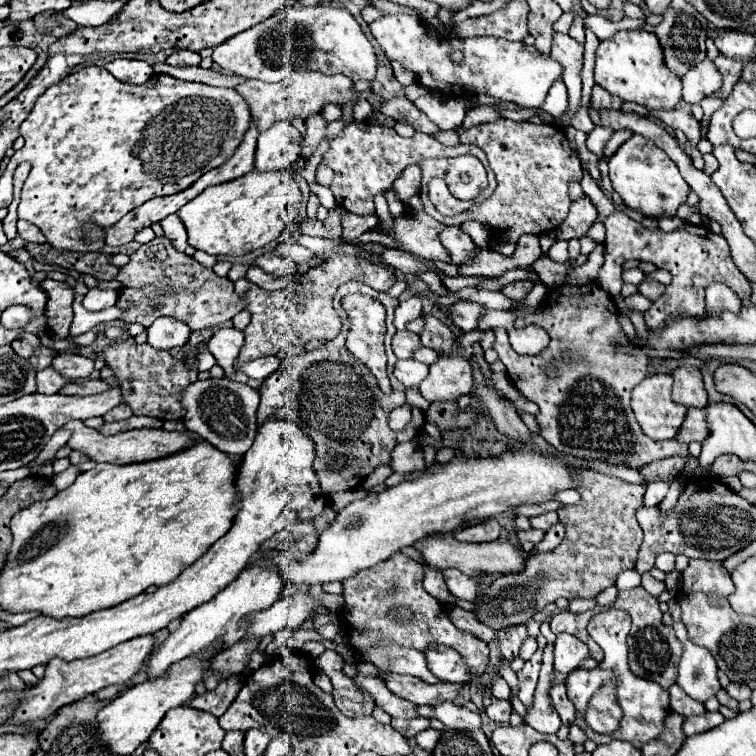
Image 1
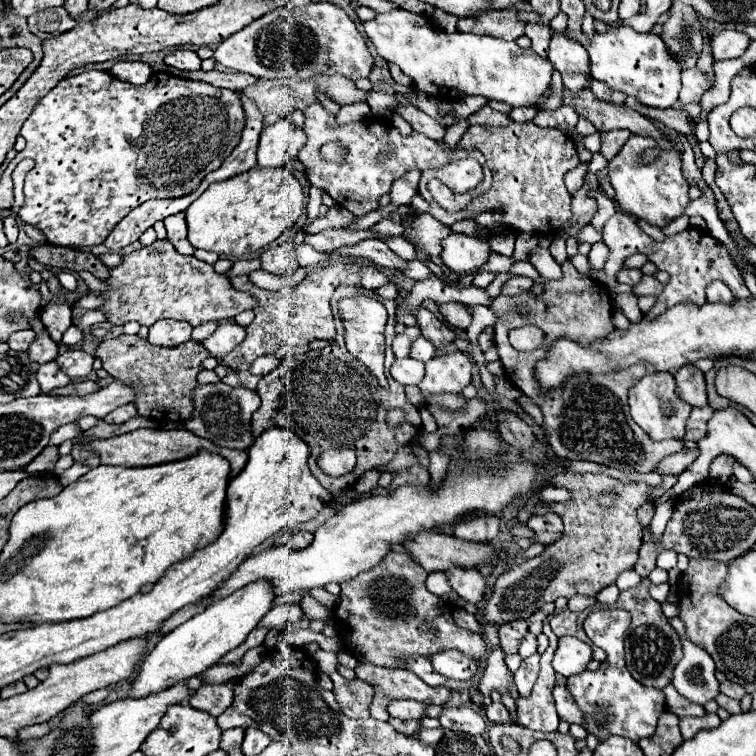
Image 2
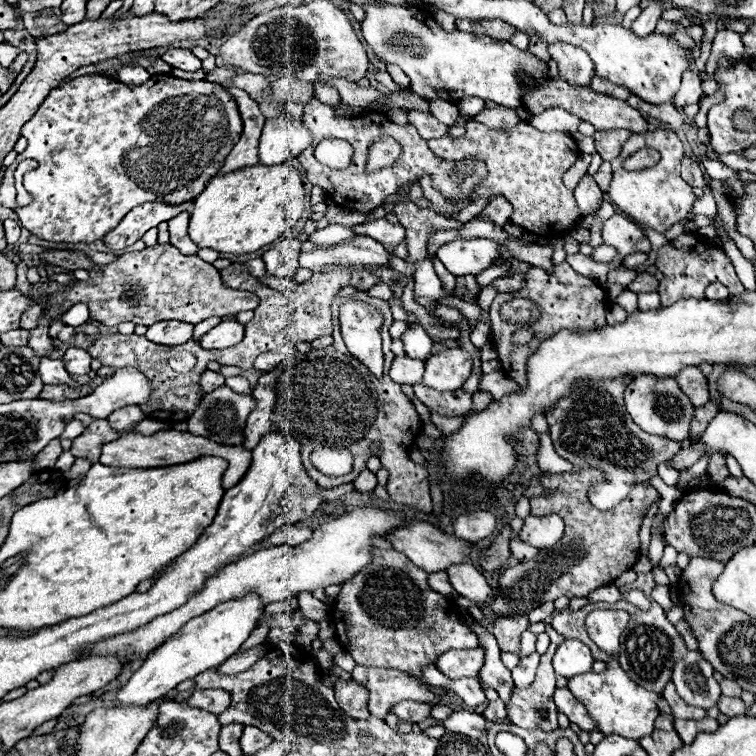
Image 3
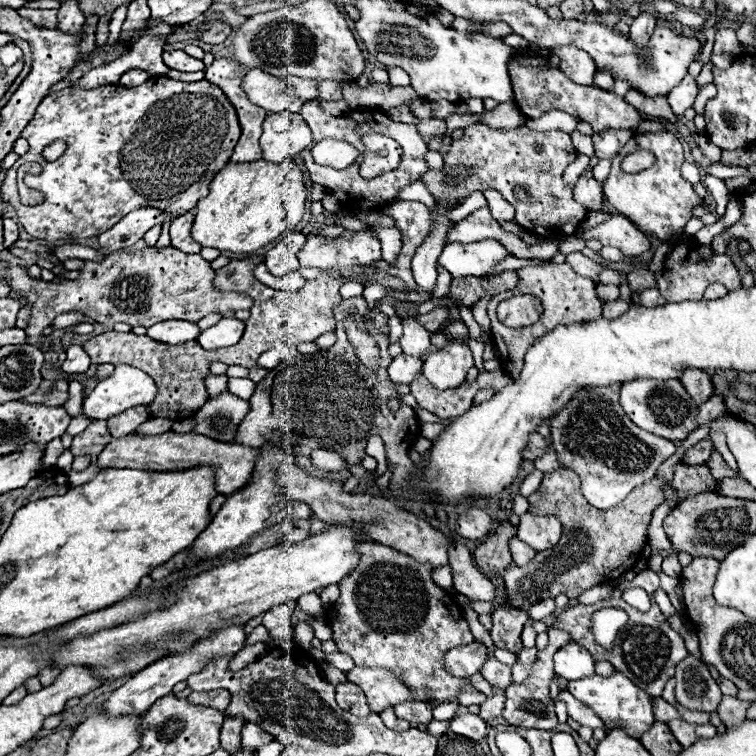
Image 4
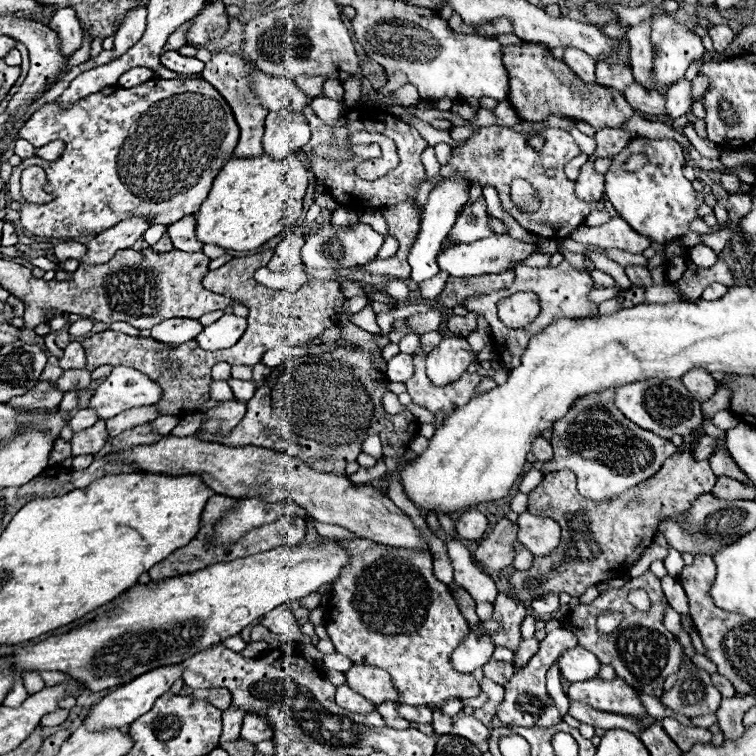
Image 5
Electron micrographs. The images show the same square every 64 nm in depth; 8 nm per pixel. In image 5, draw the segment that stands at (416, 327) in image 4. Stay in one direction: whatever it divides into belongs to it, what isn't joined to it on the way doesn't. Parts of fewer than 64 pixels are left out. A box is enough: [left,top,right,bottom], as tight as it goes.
[398,334,420,354]

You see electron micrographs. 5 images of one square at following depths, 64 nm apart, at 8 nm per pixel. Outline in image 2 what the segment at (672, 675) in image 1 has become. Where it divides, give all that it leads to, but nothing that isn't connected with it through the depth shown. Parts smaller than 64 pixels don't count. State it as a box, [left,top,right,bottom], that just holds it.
[614,578,682,690]

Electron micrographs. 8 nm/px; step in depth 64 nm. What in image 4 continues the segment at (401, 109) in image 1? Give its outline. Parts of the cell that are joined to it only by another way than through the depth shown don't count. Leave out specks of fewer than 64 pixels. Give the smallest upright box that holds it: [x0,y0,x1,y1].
[418,118,446,138]

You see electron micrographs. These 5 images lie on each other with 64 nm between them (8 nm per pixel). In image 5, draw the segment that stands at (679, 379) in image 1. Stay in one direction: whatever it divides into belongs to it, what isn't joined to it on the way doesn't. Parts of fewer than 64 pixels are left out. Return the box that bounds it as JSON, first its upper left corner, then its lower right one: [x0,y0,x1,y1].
[682,370,718,402]

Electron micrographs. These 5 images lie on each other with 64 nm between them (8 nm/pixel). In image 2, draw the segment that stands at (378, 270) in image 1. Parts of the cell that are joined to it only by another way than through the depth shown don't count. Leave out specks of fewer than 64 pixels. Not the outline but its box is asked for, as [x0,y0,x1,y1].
[222,262,388,370]

